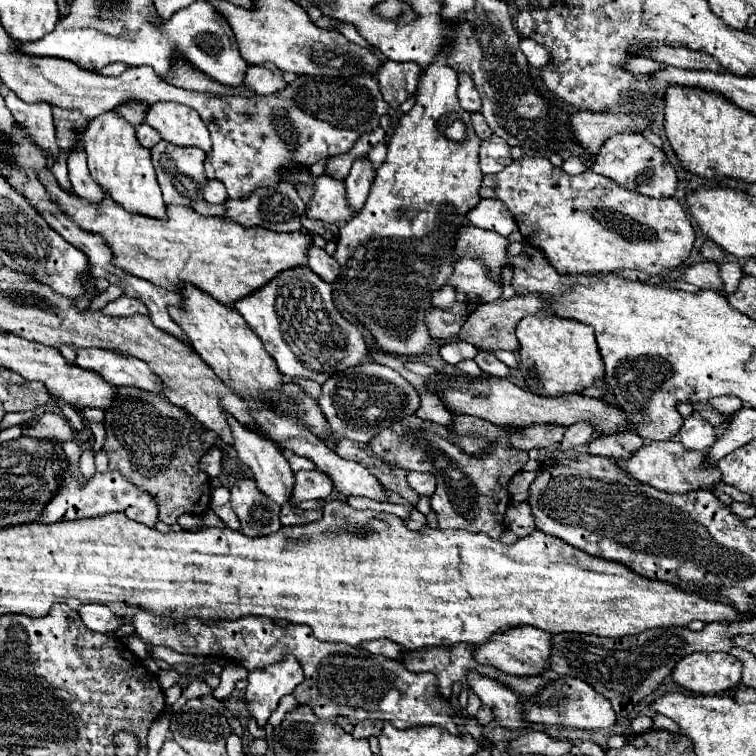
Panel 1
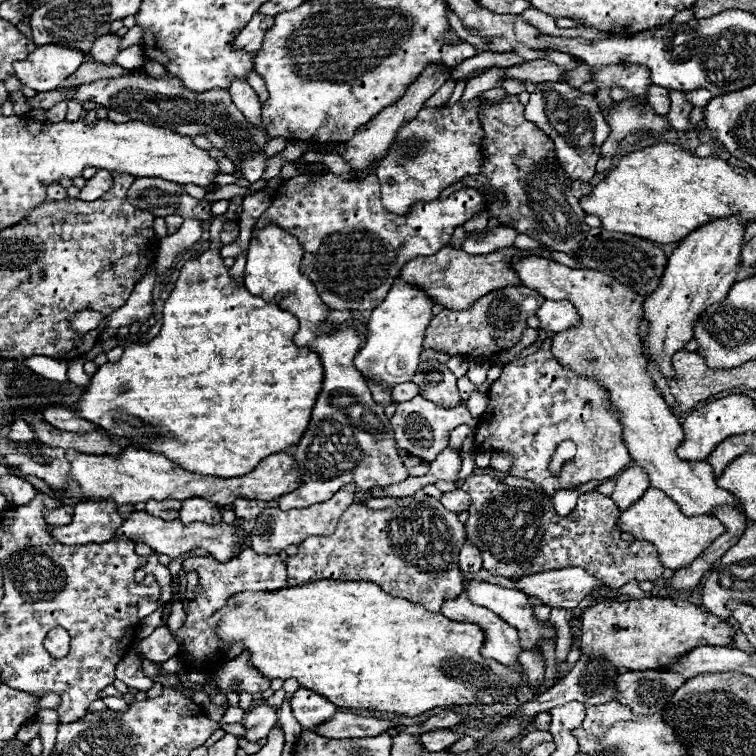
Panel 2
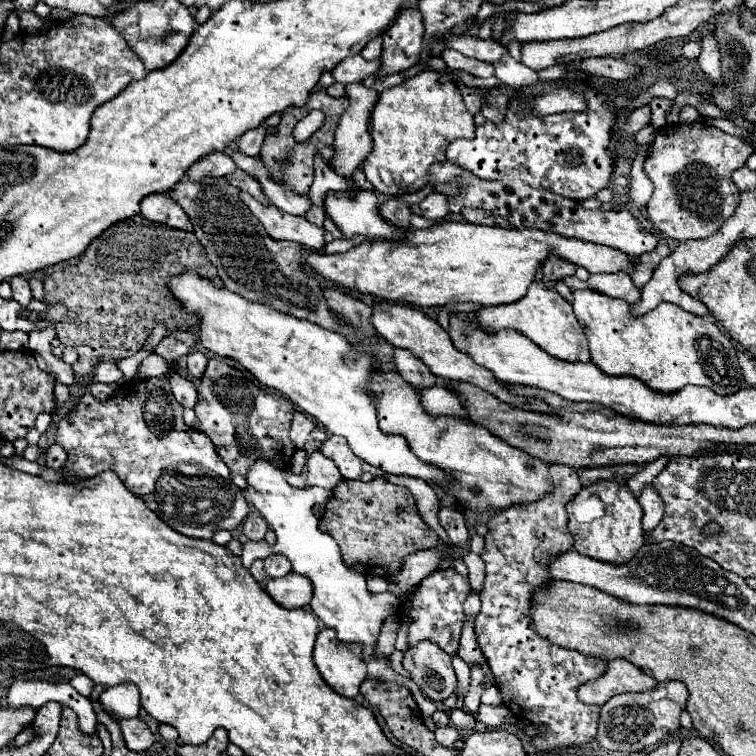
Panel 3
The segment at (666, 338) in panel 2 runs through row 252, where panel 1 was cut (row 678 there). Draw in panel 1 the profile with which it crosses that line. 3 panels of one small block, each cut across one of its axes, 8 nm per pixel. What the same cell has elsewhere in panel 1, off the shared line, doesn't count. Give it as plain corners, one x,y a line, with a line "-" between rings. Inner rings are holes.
700,652
684,656
672,670
672,680
692,694
722,694
740,684
742,664
730,654

